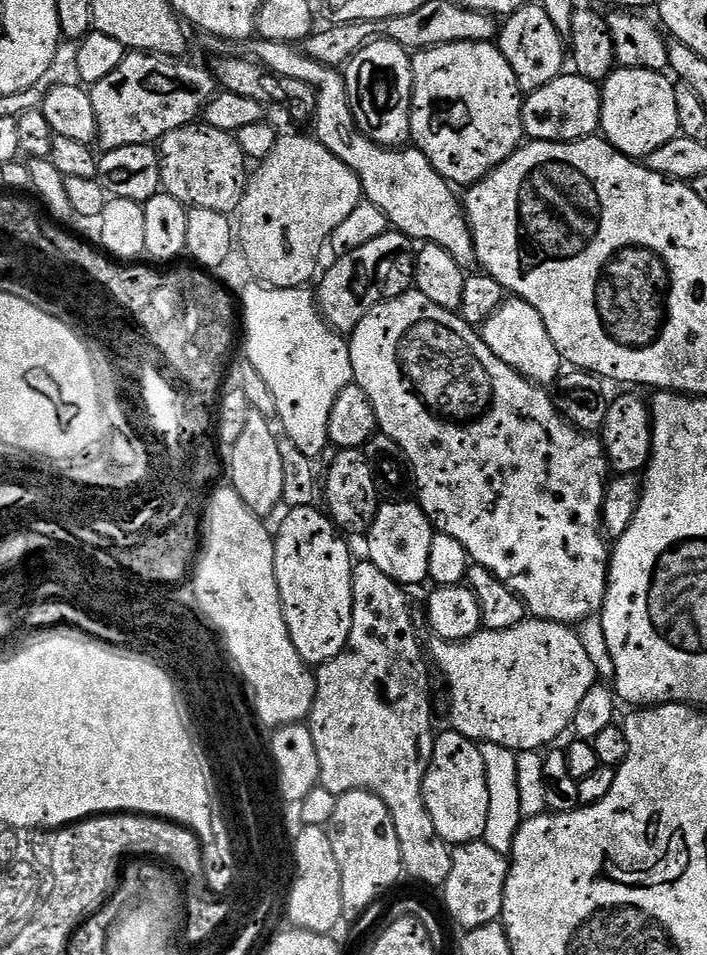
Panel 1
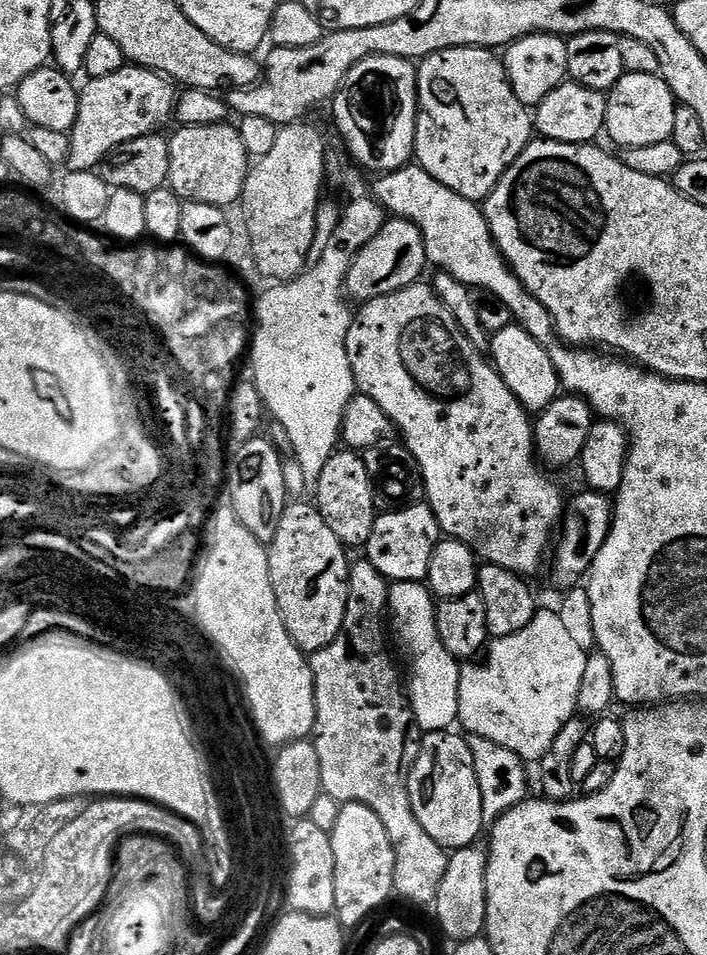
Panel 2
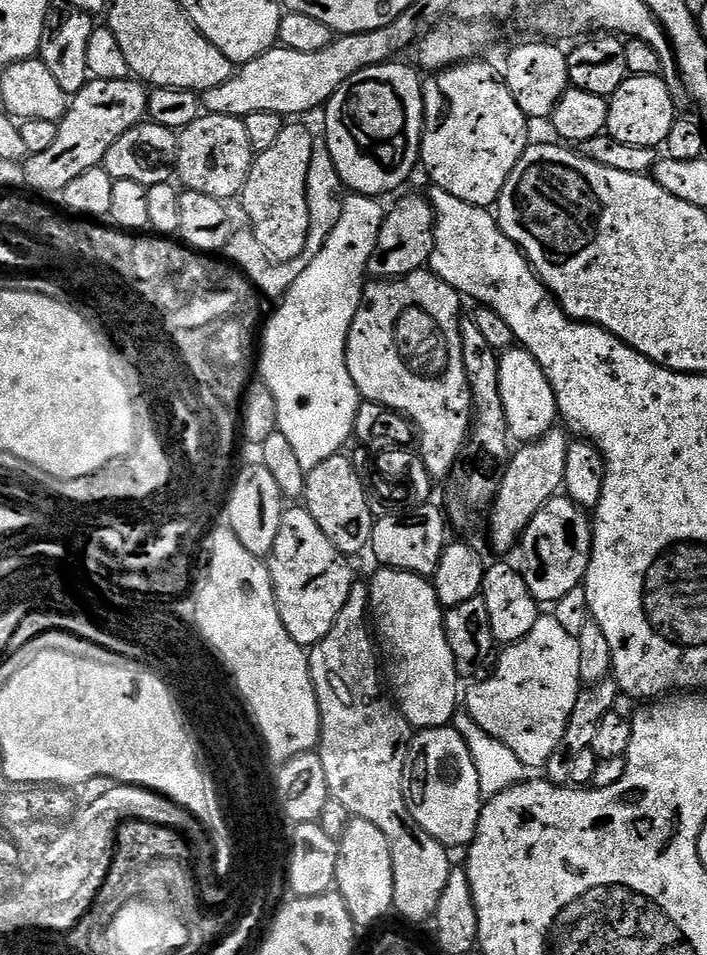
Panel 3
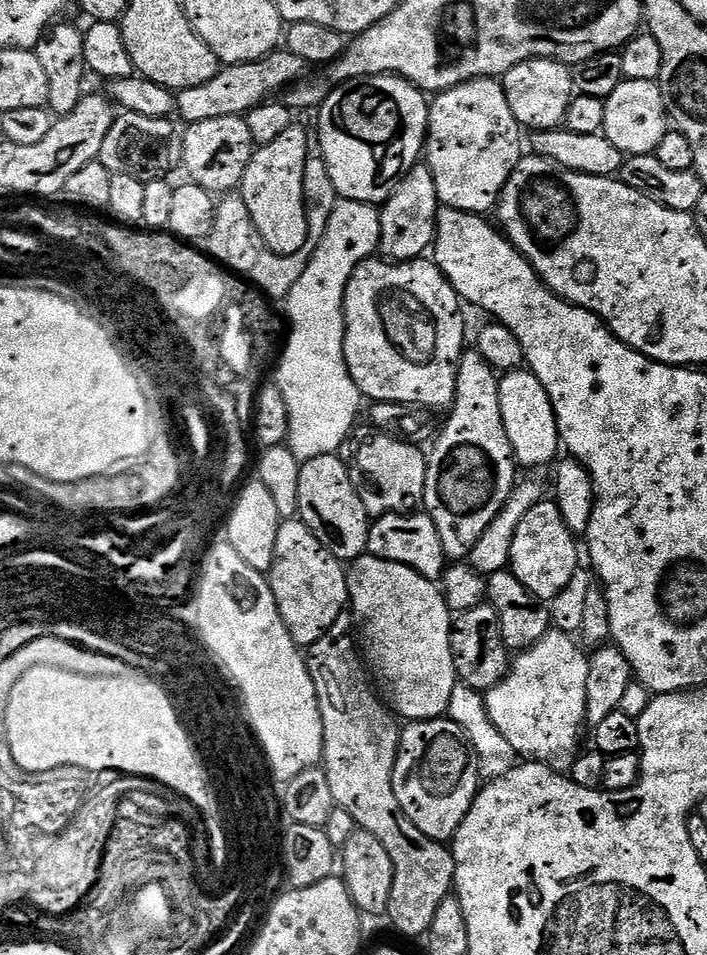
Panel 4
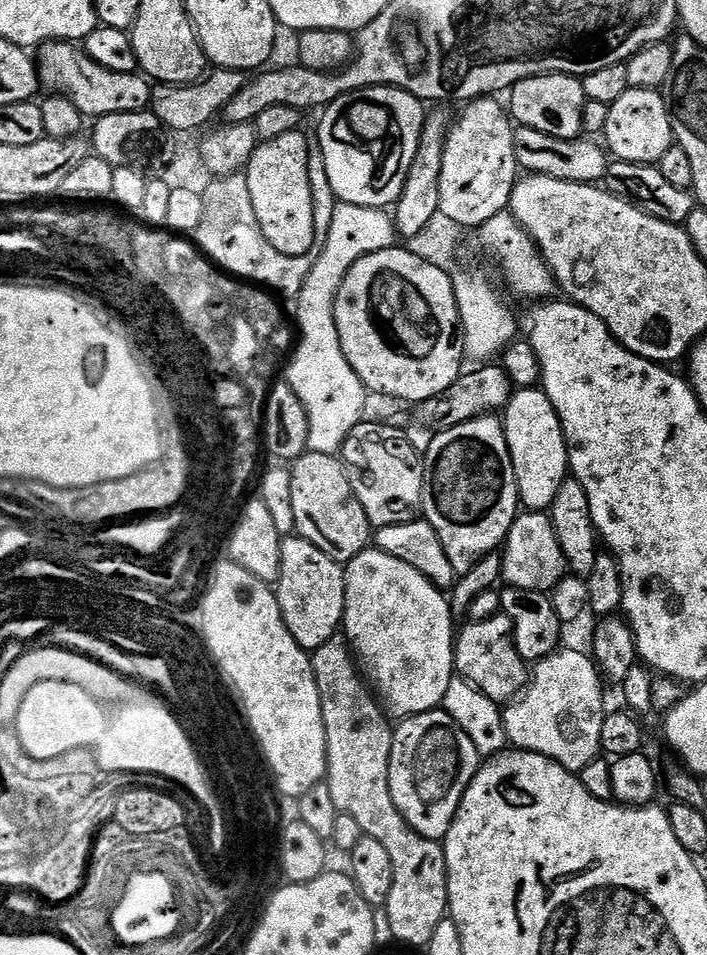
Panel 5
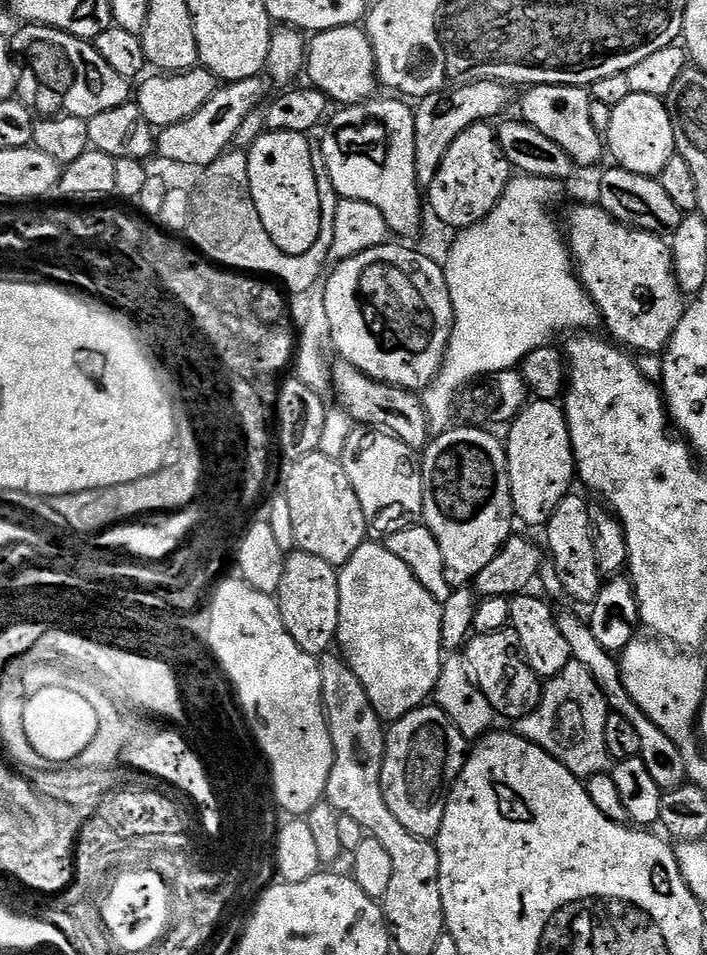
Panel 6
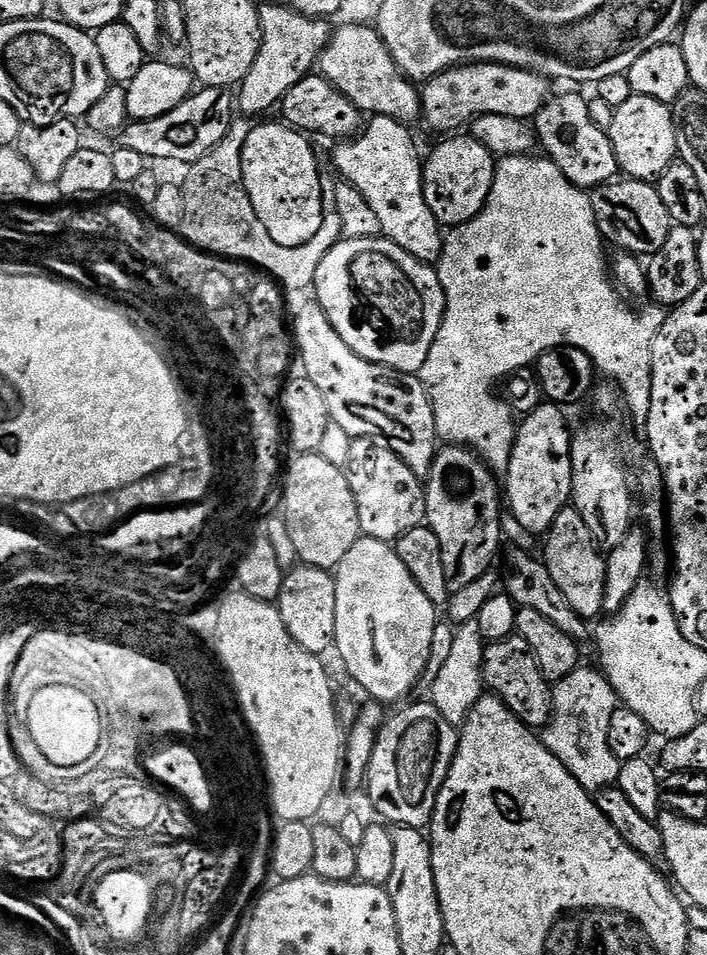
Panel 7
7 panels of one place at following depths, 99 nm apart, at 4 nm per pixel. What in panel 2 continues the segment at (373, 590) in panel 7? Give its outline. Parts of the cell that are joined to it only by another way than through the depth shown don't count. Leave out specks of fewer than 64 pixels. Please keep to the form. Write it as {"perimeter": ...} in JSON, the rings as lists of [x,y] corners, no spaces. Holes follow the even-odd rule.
{"perimeter":[[[393,583],[389,587],[390,628],[394,636],[396,631],[397,638],[404,643],[412,659],[412,677],[409,680],[407,677],[406,695],[412,705],[416,724],[424,734],[451,729],[458,720],[458,682],[462,664],[452,657],[446,646],[442,646],[442,638],[438,638],[436,606],[437,601],[423,583]]]}

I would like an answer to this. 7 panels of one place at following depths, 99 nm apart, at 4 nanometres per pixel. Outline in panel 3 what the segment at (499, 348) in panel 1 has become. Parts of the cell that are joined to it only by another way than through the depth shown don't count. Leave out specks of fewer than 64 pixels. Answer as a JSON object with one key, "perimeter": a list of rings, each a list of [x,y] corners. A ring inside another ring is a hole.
{"perimeter":[[[513,346],[499,353],[498,390],[502,394],[502,410],[506,414],[508,435],[513,441],[537,440],[557,427],[556,395],[550,386],[550,378],[538,366],[538,362],[525,348]]]}

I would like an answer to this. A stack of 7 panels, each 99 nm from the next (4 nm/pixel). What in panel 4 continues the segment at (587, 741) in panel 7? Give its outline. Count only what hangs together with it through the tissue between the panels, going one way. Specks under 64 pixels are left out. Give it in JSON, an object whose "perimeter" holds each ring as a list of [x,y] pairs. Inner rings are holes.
{"perimeter":[[[550,630],[538,643],[534,646],[530,646],[526,651],[519,653],[519,655],[511,661],[506,679],[498,686],[494,686],[484,697],[486,710],[490,714],[494,726],[498,726],[498,734],[502,734],[502,738],[506,738],[506,742],[510,742],[510,746],[514,746],[517,757],[523,758],[528,762],[545,764],[553,768],[556,772],[562,773],[567,773],[572,769],[576,757],[580,755],[582,751],[582,745],[580,745],[580,731],[586,728],[584,715],[586,714],[586,674],[588,673],[588,656],[586,652],[583,652],[585,649],[581,647],[579,643],[576,645],[572,640],[575,639],[573,639],[569,633]]]}

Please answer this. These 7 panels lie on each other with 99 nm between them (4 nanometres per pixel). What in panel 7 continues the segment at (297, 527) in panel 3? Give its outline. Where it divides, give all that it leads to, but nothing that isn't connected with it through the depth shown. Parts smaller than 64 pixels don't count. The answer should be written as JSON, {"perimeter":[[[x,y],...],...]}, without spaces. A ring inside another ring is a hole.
{"perimeter":[[[297,566],[287,573],[284,577],[284,585],[280,591],[278,601],[280,609],[280,617],[286,626],[286,630],[290,630],[290,638],[294,638],[294,642],[298,642],[298,646],[302,646],[302,650],[306,650],[312,656],[323,657],[324,652],[332,652],[336,642],[336,611],[338,610],[338,602],[336,601],[336,578],[331,571],[323,568],[309,568],[307,566]]]}

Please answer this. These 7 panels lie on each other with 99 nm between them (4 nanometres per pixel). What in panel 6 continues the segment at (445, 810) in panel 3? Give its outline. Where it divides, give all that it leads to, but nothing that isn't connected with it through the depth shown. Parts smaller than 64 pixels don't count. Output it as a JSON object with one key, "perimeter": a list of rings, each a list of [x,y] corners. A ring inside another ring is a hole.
{"perimeter":[[[421,706],[401,720],[391,721],[384,742],[384,765],[380,775],[382,794],[390,814],[423,840],[435,841],[440,833],[450,782],[460,776],[468,760],[470,742],[438,706]]]}

